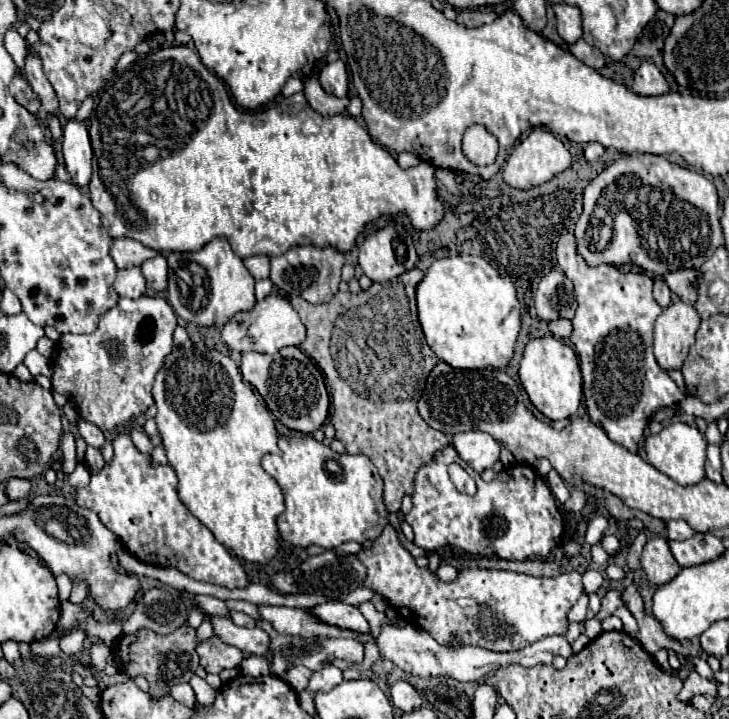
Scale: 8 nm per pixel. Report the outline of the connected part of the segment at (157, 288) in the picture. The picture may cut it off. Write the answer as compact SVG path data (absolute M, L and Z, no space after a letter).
M162 254L152 260L146 260L142 264L142 274L154 292L164 292L168 288L168 264Z

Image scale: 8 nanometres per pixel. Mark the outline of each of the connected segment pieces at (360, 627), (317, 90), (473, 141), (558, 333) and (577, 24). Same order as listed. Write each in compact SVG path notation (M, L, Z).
M326 602L322 606L312 608L312 612L322 622L328 622L328 624L334 624L340 628L348 628L348 630L356 630L356 632L370 632L368 620L362 616L362 612L356 606L342 604L342 602Z
M308 76L304 80L304 94L308 98L308 104L322 116L336 116L346 112L350 100L348 98L338 98L338 96L330 96L322 90L320 82L316 76Z
M472 124L464 132L462 152L476 166L488 166L498 156L498 140L482 124Z
M558 318L558 320L548 322L548 328L550 328L550 332L552 332L556 338L568 338L570 332L572 332L570 320L564 320L564 318Z
M568 4L554 6L556 20L558 20L558 34L564 38L566 44L574 44L582 36L582 16L578 8Z

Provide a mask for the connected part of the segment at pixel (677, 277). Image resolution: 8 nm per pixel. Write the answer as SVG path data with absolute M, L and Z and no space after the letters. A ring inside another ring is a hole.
M678 270L678 272L670 272L664 276L664 282L668 284L668 288L678 294L680 300L686 300L688 304L696 302L696 284L698 280L698 272L696 270Z

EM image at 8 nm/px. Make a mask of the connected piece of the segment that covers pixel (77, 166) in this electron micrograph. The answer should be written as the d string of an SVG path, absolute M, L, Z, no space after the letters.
M68 120L62 136L62 154L74 186L88 186L92 178L92 146L88 130L78 120Z

